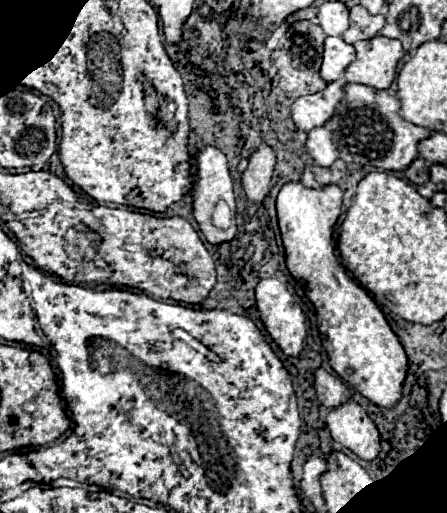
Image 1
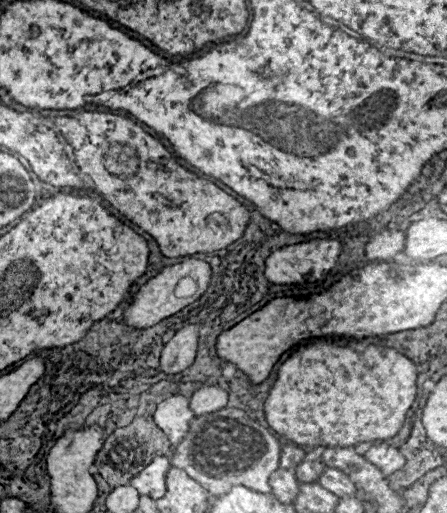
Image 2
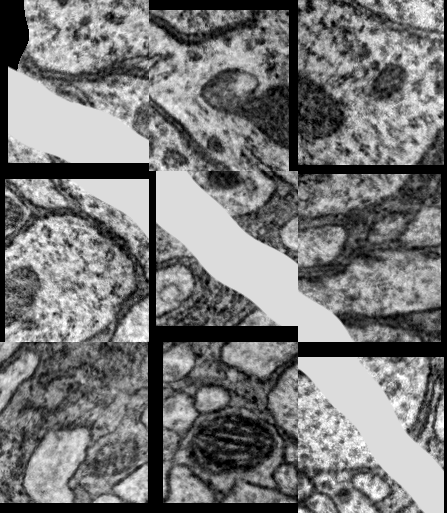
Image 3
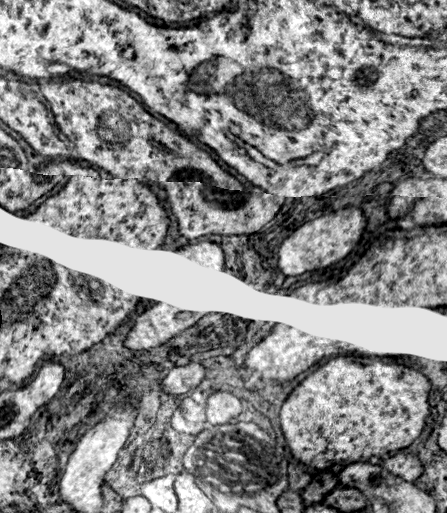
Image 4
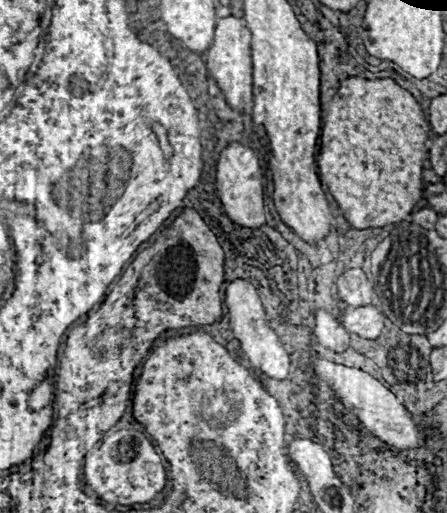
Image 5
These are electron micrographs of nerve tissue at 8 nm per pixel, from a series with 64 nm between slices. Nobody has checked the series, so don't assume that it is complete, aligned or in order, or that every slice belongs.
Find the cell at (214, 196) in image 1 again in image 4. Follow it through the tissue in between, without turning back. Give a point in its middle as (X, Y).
(158, 326)

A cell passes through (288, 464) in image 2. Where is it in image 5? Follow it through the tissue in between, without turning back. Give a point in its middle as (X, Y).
(427, 217)

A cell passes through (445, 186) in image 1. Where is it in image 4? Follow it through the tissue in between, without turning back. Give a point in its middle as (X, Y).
(315, 493)

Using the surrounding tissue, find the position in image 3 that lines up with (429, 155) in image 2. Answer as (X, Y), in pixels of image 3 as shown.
(438, 134)

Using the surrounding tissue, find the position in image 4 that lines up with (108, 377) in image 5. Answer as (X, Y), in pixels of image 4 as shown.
(80, 130)

